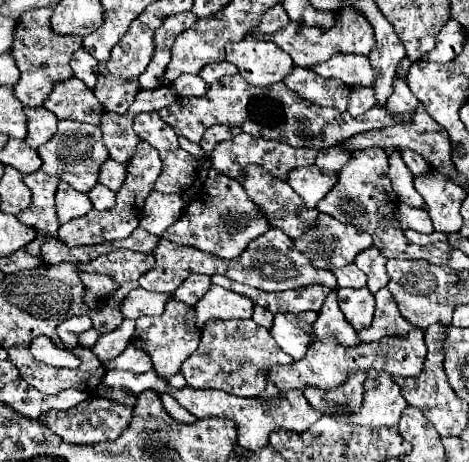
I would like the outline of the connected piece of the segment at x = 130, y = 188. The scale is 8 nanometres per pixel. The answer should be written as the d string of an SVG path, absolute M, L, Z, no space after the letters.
M141 141L137 145L135 155L131 157L131 161L127 163L127 179L123 183L123 187L116 193L116 203L113 209L109 211L97 211L91 209L87 215L83 217L75 217L69 223L59 227L59 237L63 243L75 247L75 245L97 245L103 241L115 241L115 239L123 239L131 233L133 225L139 223L139 215L143 211L143 203L149 197L149 193L153 191L153 185L157 181L161 173L161 159L157 149L153 149L149 143Z

